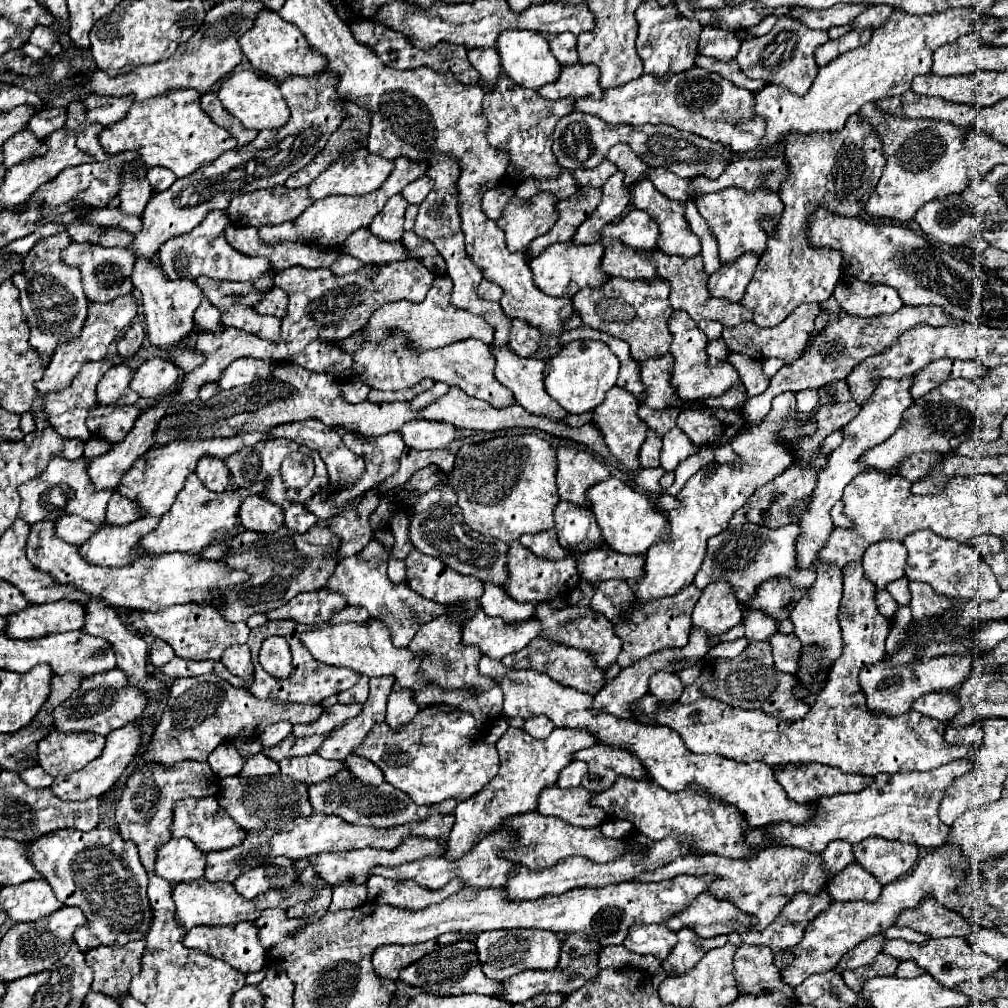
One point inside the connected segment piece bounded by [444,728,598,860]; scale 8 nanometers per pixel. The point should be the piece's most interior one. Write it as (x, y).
(527, 766)

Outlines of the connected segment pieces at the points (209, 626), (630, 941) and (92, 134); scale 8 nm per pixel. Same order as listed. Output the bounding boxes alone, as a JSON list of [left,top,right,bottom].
[[128,604,250,660],[624,922,678,962],[77,123,111,162]]

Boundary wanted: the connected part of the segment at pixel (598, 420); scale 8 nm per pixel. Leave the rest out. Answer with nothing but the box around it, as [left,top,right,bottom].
[592,386,664,494]

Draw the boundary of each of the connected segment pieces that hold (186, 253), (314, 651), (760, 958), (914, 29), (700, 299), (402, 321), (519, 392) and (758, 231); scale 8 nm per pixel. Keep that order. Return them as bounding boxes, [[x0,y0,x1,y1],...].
[[158,212,270,282],[300,618,466,708],[728,934,794,1002],[754,8,980,148],[602,240,750,328],[362,276,492,352],[492,346,568,422],[694,188,784,262]]

